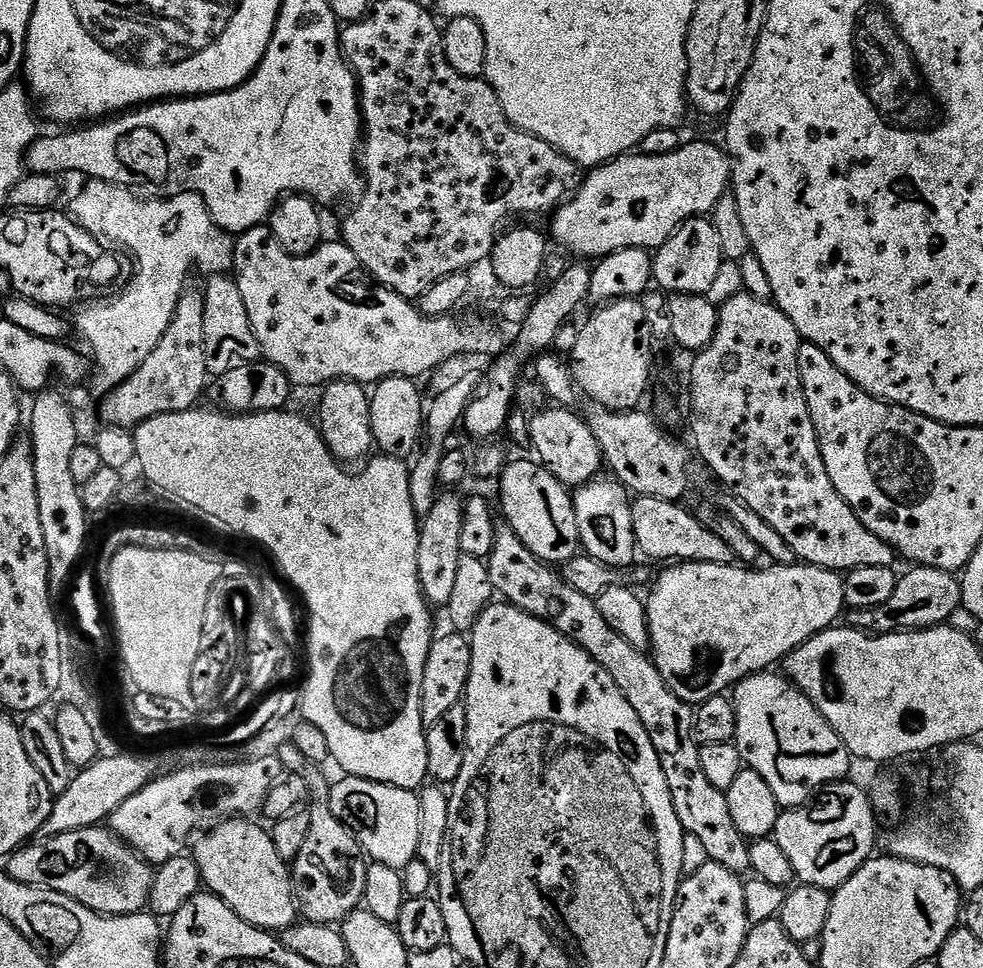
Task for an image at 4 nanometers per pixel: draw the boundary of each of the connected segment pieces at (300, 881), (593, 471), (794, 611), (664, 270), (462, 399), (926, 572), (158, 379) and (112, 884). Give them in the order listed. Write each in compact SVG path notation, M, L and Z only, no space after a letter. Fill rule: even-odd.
M327 806L313 807L310 815L310 834L290 868L292 887L305 921L336 926L361 907L370 861L353 832Z
M548 407L552 408L538 413L528 428L529 434L532 435L532 448L536 451L535 459L569 490L591 484L601 475L602 469L605 467L604 455L598 446L598 438L594 438L587 419L583 415L575 416L571 412L573 410L571 407Z
M680 562L675 566L665 567L668 569L661 574L656 585L652 588L652 593L646 596L648 628L651 636L650 655L656 663L658 674L662 674L666 686L670 686L670 690L674 690L674 694L678 694L678 698L682 698L682 702L698 706L702 702L706 702L706 698L714 698L727 693L729 689L748 676L754 676L757 672L769 671L773 666L779 665L784 661L791 652L798 650L798 646L802 646L820 632L825 632L827 628L833 627L840 615L840 619L845 615L844 576L841 573L831 572L825 568L819 568L813 564L803 562L776 564L768 567L772 568L766 569L765 572L752 572L756 570L748 566L737 566L735 563L694 564L691 562Z
M697 218L686 221L661 248L655 249L652 275L655 283L665 288L665 293L703 296L710 290L724 262L718 230L714 230L711 219Z
M464 376L457 384L449 386L445 392L437 394L426 408L426 447L419 453L418 459L411 465L408 477L410 478L410 502L414 506L417 517L423 518L434 510L438 499L438 491L441 487L440 464L449 447L448 439L455 428L459 429L464 423L464 415L472 401L478 395L478 380L472 376ZM428 444L428 449L427 448ZM424 452L424 453L423 453ZM420 460L420 461L419 461Z
M909 567L909 572L897 579L894 594L887 602L873 608L854 608L847 613L846 620L853 628L869 634L885 632L915 632L926 628L939 628L952 619L954 610L962 606L961 581L953 573L937 568Z
M185 287L180 295L174 318L166 326L166 334L162 334L158 346L154 346L154 354L146 358L129 380L103 397L100 416L105 425L134 430L150 418L191 412L201 403L200 395L210 381L206 366L206 302L203 287L192 287Z
M107 827L83 828L66 834L50 836L15 851L6 860L6 871L18 882L35 888L49 888L74 898L82 906L102 913L103 916L129 916L149 907L154 891L154 868L138 855L125 840L120 840Z

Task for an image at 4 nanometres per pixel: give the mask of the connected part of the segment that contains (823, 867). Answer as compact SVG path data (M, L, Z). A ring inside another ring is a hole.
M848 783L827 784L807 804L781 811L774 839L786 858L790 858L800 884L838 889L873 855L878 813L872 806L871 795Z

